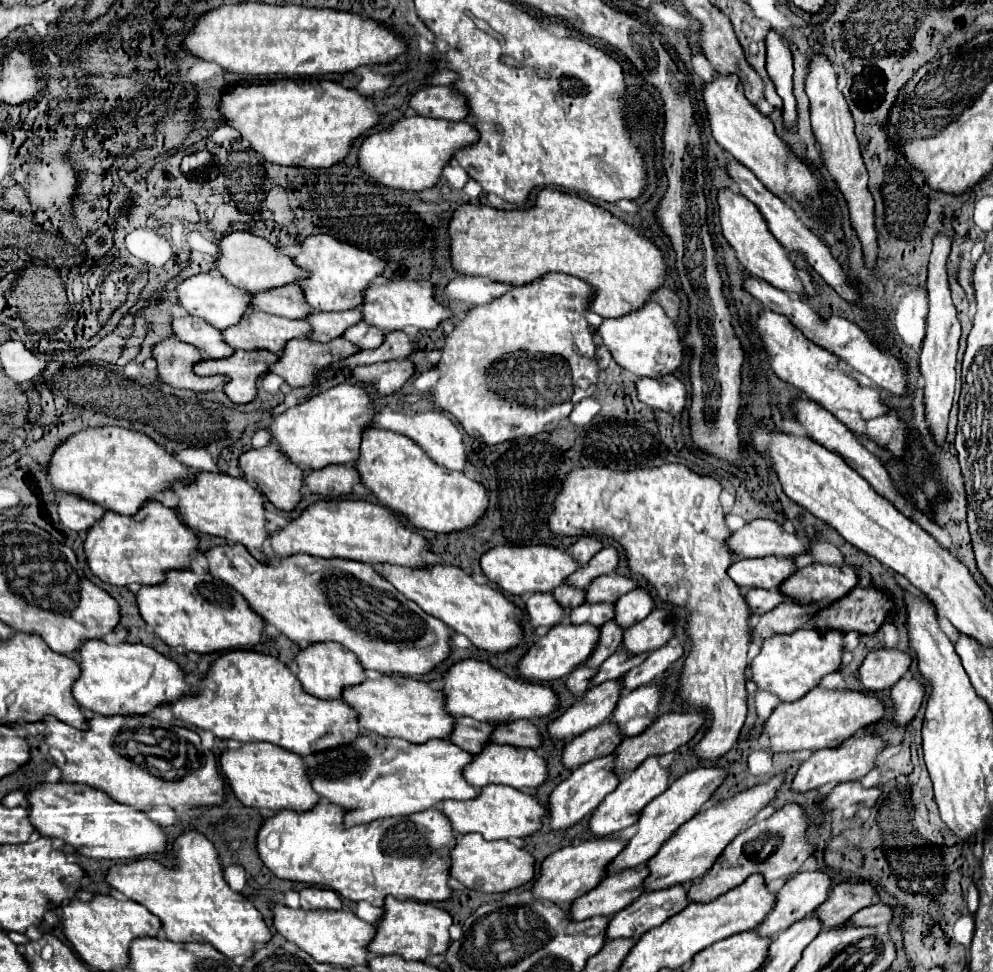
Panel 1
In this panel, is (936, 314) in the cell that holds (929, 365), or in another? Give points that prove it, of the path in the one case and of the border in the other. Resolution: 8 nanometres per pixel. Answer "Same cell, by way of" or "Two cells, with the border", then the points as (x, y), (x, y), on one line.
Same cell, by way of (939, 354)

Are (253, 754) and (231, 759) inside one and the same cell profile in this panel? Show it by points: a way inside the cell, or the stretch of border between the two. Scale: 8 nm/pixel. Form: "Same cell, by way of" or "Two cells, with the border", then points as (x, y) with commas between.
Same cell, by way of (242, 757)

